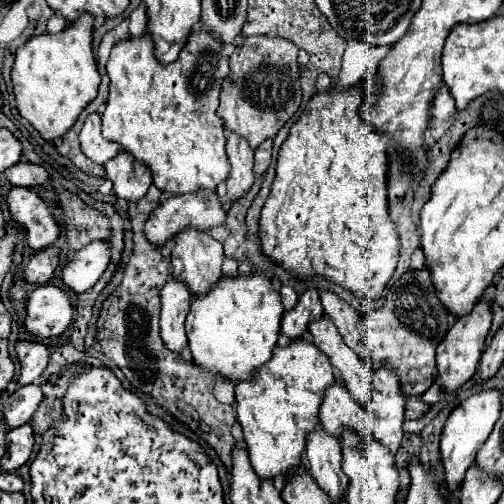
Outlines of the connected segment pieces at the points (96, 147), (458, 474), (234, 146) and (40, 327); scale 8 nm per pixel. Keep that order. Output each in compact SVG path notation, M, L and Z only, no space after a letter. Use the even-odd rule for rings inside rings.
M96 112L90 114L82 126L80 148L84 156L88 156L96 164L106 164L118 154L118 144L108 144L108 140L102 140L100 116Z
M486 390L486 392L478 392L478 394L470 396L468 400L464 400L448 416L442 436L440 436L440 458L442 458L442 466L444 466L444 482L446 482L448 492L456 492L462 486L466 470L474 464L474 452L478 452L478 448L488 440L498 416L500 416L500 410L502 410L500 392Z
M226 132L226 156L230 162L230 178L226 180L228 198L240 200L254 184L254 150L232 132Z
M38 286L34 292L30 292L28 302L26 302L26 318L22 320L24 328L28 334L32 334L38 340L46 340L52 336L60 336L68 324L72 322L74 308L70 304L70 292L56 288L56 286Z

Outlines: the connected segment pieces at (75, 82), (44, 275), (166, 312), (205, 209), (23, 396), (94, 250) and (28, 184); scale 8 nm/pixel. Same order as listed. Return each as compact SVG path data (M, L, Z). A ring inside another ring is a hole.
M82 16L78 24L70 24L58 34L30 38L16 52L16 62L12 66L16 108L46 142L62 138L98 94L100 74L92 52L92 22L92 16Z
M56 246L38 250L22 272L24 282L26 284L46 284L58 266L58 252L60 250Z
M168 280L162 288L162 312L160 312L160 338L164 346L176 354L182 354L186 346L184 320L190 310L190 292L186 284Z
M194 194L174 196L174 198L168 198L166 202L160 202L160 206L150 214L150 218L144 224L144 236L154 246L164 246L174 236L178 236L180 232L184 232L188 228L210 230L214 226L220 226L224 222L224 218L226 218L226 212L222 210L218 194L214 194L214 196L194 196Z
M28 384L28 386L20 386L10 400L2 406L2 418L8 430L24 426L30 422L32 414L36 412L38 404L42 402L44 394L40 390L40 386L36 384Z
M94 242L86 248L74 252L66 266L62 268L62 282L68 286L68 290L82 294L88 288L92 288L98 278L104 274L106 266L110 262L110 244L108 242Z
M24 160L8 168L4 176L12 186L20 186L20 188L36 188L48 180L48 172L42 166L36 166Z

